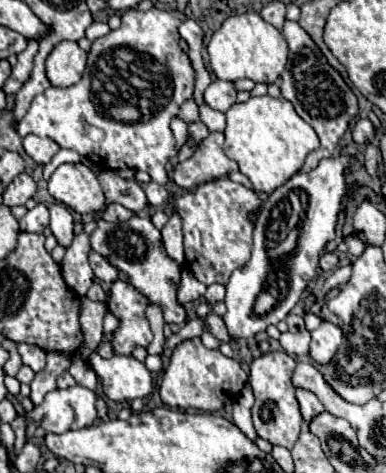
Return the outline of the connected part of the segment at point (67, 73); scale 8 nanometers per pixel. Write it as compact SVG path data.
M62 41L46 59L46 77L54 87L70 87L80 81L86 67L86 51L78 43Z

